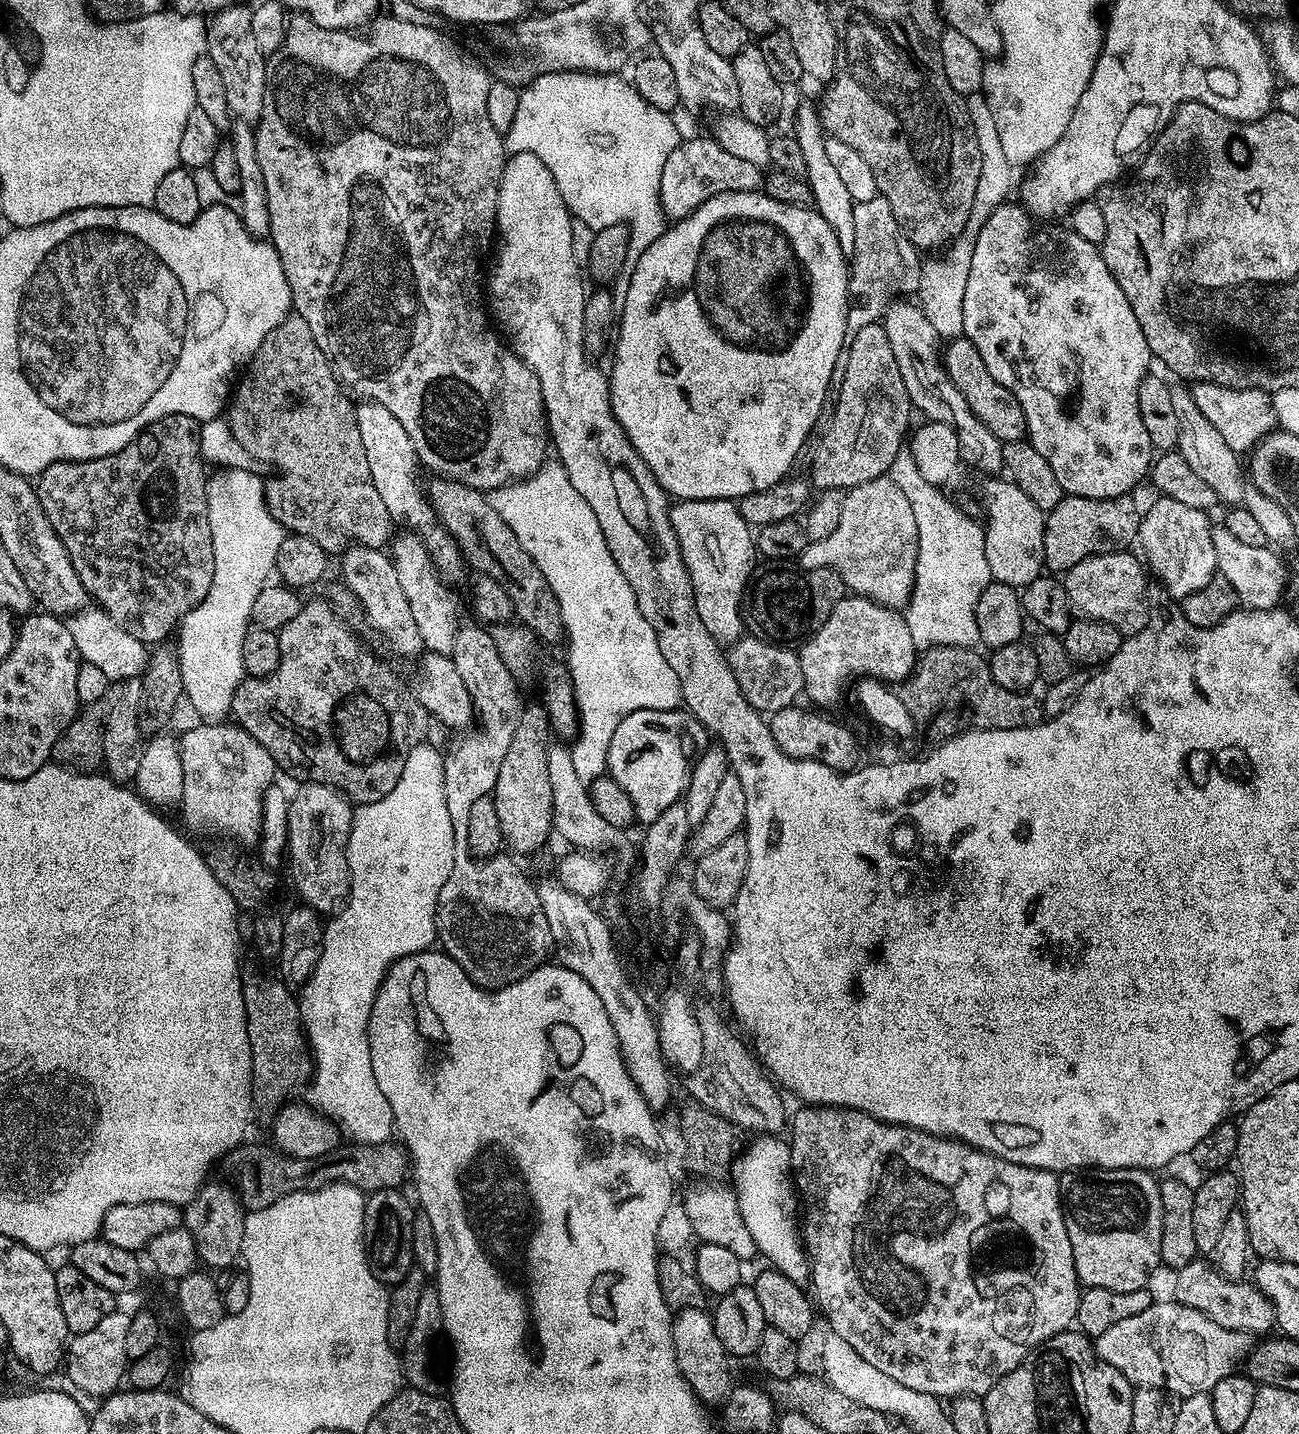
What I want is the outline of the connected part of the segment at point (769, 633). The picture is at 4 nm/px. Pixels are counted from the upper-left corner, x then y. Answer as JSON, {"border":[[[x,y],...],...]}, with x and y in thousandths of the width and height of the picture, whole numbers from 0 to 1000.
{"border":[[[597,393],[583,395],[573,409],[573,416],[570,418],[570,429],[573,431],[573,437],[584,446],[594,446],[601,450],[613,450],[622,446],[626,441],[633,439],[639,425],[650,418],[651,411],[647,401],[641,396],[627,396],[620,397],[615,395],[600,396]]]}

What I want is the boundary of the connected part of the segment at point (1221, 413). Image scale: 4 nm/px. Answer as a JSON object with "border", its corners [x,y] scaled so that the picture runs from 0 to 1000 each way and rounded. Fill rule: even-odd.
{"border":[[[921,265],[916,271],[921,282],[931,291],[931,297],[941,303],[944,311],[953,317],[963,316],[964,313],[975,304],[979,303],[983,298],[978,275],[972,271],[948,271],[935,266]]]}

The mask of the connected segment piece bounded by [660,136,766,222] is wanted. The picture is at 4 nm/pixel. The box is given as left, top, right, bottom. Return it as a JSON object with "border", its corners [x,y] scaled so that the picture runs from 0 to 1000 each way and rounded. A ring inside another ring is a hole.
{"border":[[[536,95],[533,98],[524,97],[523,101],[513,110],[508,128],[508,144],[515,154],[527,153],[537,146],[540,141],[554,134],[580,134],[589,128],[589,121],[580,113],[574,113],[560,105],[550,96]]]}

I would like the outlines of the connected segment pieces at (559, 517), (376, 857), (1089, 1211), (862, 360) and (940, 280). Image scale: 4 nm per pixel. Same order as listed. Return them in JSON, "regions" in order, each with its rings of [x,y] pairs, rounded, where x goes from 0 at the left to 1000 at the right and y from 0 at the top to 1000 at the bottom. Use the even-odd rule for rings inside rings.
{"regions":[[[[420,322],[410,332],[383,339],[375,347],[402,384],[417,397],[431,423],[437,449],[436,468],[446,498],[446,506],[439,519],[442,535],[445,543],[460,544],[467,539],[470,515],[482,498],[495,494],[524,493],[522,470],[510,459],[507,445],[491,425],[488,411],[473,392],[454,350],[442,340],[431,323]]],[[[327,517],[321,520],[319,523],[316,523],[316,529],[313,529],[313,534],[309,534],[309,540],[306,543],[306,545],[303,548],[303,551],[300,551],[300,554],[297,554],[297,556],[294,556],[291,559],[285,559],[284,561],[276,561],[271,567],[271,581],[268,585],[268,612],[269,612],[269,618],[268,619],[268,627],[265,628],[263,632],[250,644],[249,646],[249,662],[248,665],[245,668],[245,671],[242,674],[242,676],[239,679],[239,682],[230,690],[229,697],[231,698],[231,710],[234,713],[234,718],[236,720],[236,725],[237,726],[237,730],[240,735],[241,746],[239,751],[239,755],[236,757],[236,762],[237,762],[236,766],[239,768],[239,772],[242,773],[244,775],[248,778],[252,778],[253,781],[260,782],[260,787],[266,793],[269,792],[269,796],[275,798],[298,798],[303,794],[303,792],[303,782],[302,780],[302,775],[300,774],[300,768],[297,768],[297,763],[294,763],[293,759],[291,757],[291,754],[288,752],[288,743],[285,741],[285,724],[283,723],[283,713],[285,713],[285,709],[288,704],[288,699],[289,698],[289,694],[291,690],[294,688],[296,681],[299,679],[299,676],[305,672],[306,669],[309,669],[311,667],[315,667],[319,664],[329,664],[336,658],[337,653],[336,651],[336,630],[337,629],[337,623],[340,621],[340,618],[343,615],[345,612],[345,606],[349,601],[351,598],[351,593],[349,593],[349,579],[348,575],[345,574],[345,570],[346,567],[343,565],[343,554],[342,553],[342,528],[339,522],[332,522],[332,518]]],[[[833,815],[828,817],[820,817],[816,820],[816,833],[819,838],[819,851],[821,861],[824,861],[824,872],[827,872],[827,886],[834,898],[851,898],[851,900],[876,900],[884,898],[884,892],[889,884],[894,884],[893,870],[895,869],[895,835],[891,821],[879,815]]],[[[680,225],[664,227],[664,230],[661,230],[661,233],[652,238],[645,268],[646,265],[647,274],[644,276],[640,294],[625,318],[624,338],[628,342],[660,340],[664,339],[664,336],[681,331],[690,317],[697,312],[701,301],[699,295],[704,291],[702,278],[701,275],[697,275],[697,266],[694,266],[694,258],[691,258],[691,252],[688,250],[688,244],[685,242],[685,236],[682,236]]],[[[757,63],[751,64],[743,68],[743,70],[747,86],[750,88],[751,96],[753,98],[754,107],[756,109],[752,135],[750,135],[750,143],[747,144],[747,152],[744,153],[742,162],[732,169],[725,177],[727,178],[721,181],[714,182],[714,181],[709,185],[707,202],[705,204],[711,219],[717,225],[720,232],[724,234],[736,234],[741,231],[740,227],[741,206],[744,205],[744,192],[747,191],[747,183],[749,179],[751,164],[768,144],[777,139],[776,135],[778,132],[780,135],[781,123],[782,123],[781,118],[775,112],[771,99],[769,98],[768,88],[765,86],[765,79],[762,77],[761,69],[758,67]]]]}

